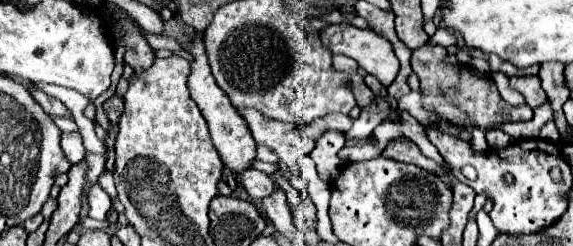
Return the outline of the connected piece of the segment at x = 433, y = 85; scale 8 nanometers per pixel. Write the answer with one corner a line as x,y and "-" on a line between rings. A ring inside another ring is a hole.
427,44
413,50
413,56
411,56
411,68
421,80
423,106
429,110
435,110
441,116
441,120
447,120
449,124
457,124
457,126
465,126
465,128
479,126
479,128
487,130
489,124
493,124
493,122
521,122
521,120
533,118
533,110
529,106
507,104
501,98
501,94
491,78
471,76
471,72
467,72
467,66
445,64
445,56
447,56
445,48
427,46
-
463,114
467,118
459,118

